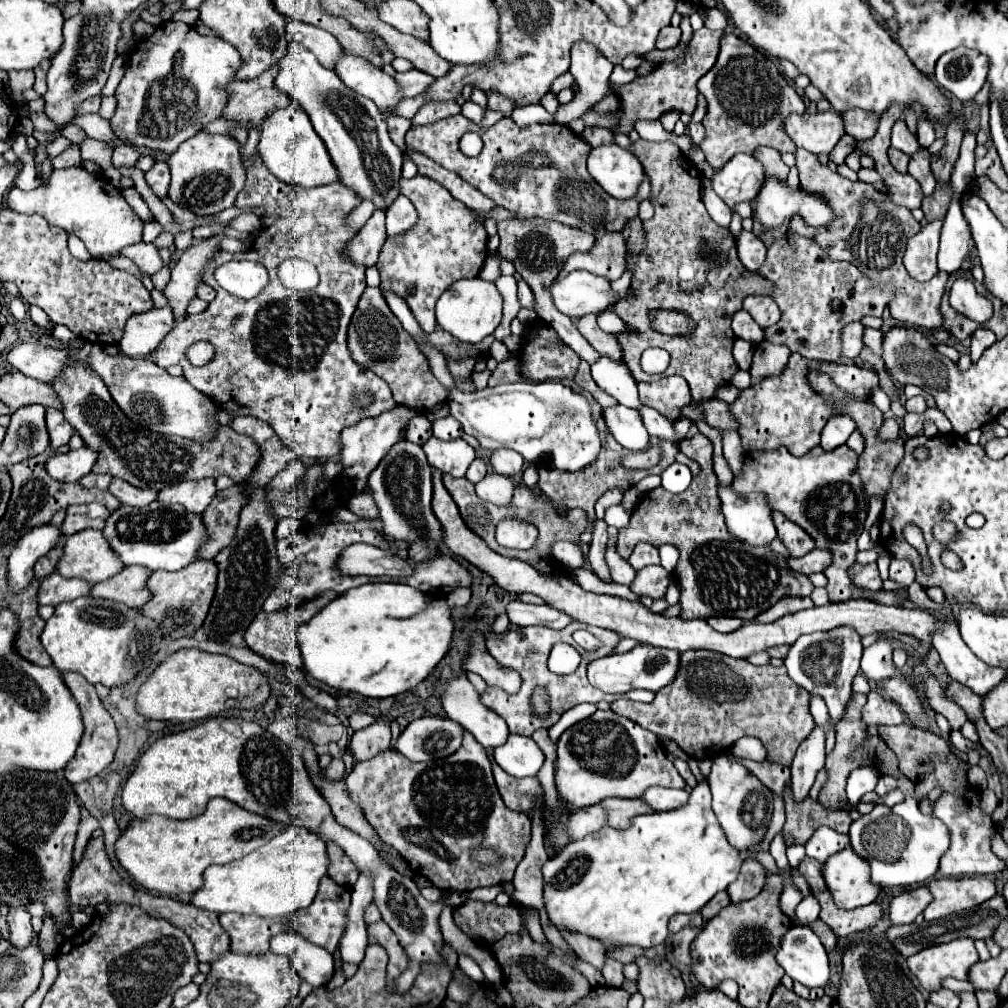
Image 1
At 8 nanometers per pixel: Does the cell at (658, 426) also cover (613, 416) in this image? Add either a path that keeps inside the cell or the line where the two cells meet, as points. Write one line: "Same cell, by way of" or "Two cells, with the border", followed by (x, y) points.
Two cells, with the border (637, 409), (640, 419), (642, 419), (642, 423), (644, 424), (644, 427), (646, 427), (647, 432), (651, 436)

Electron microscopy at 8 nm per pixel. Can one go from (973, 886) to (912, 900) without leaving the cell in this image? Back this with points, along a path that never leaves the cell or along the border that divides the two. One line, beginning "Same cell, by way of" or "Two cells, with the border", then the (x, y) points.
Two cells, with the border (922, 914), (924, 912), (924, 909), (932, 902), (933, 899), (930, 891), (928, 891), (928, 888), (925, 885)

